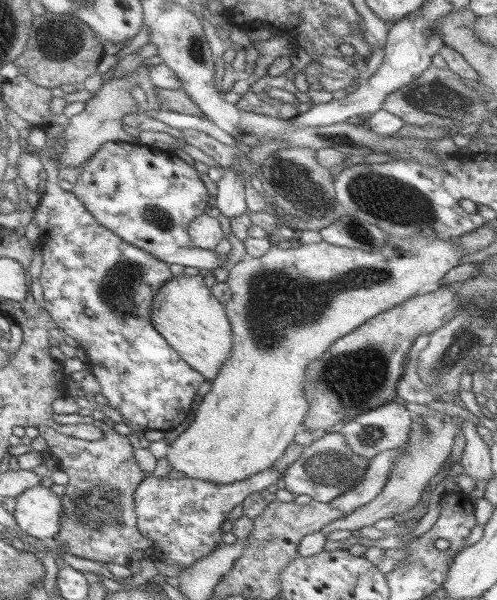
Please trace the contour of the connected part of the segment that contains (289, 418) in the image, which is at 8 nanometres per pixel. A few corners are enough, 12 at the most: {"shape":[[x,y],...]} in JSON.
{"shape":[[454,238],[228,266],[229,358],[172,470],[220,485],[303,429],[307,365],[436,291]]}

